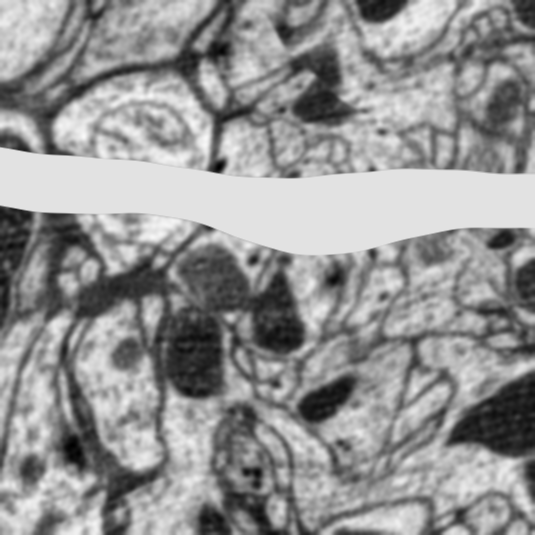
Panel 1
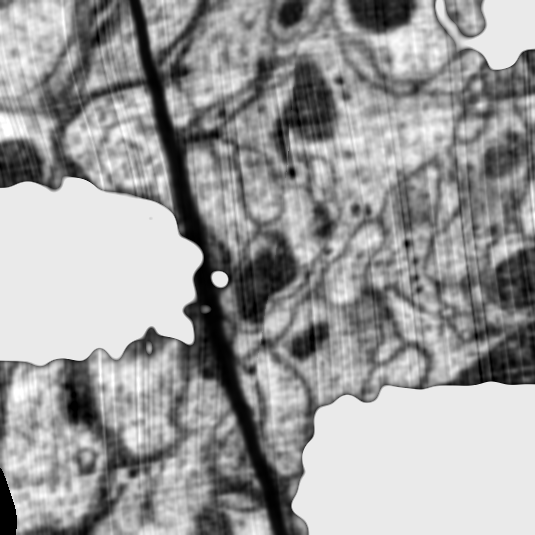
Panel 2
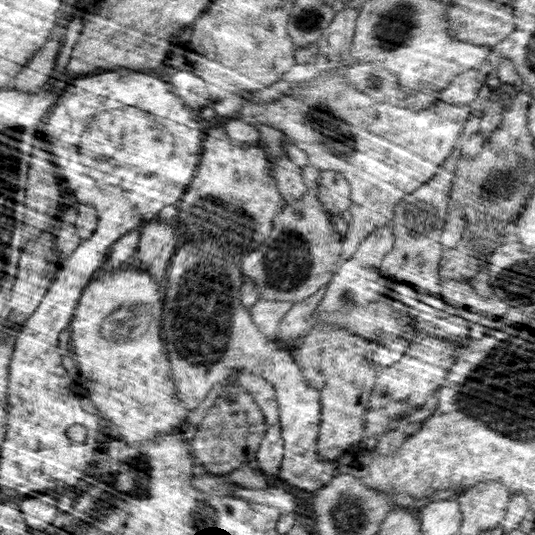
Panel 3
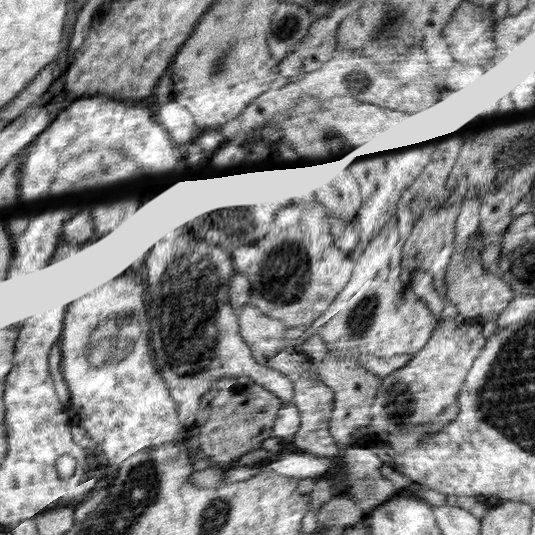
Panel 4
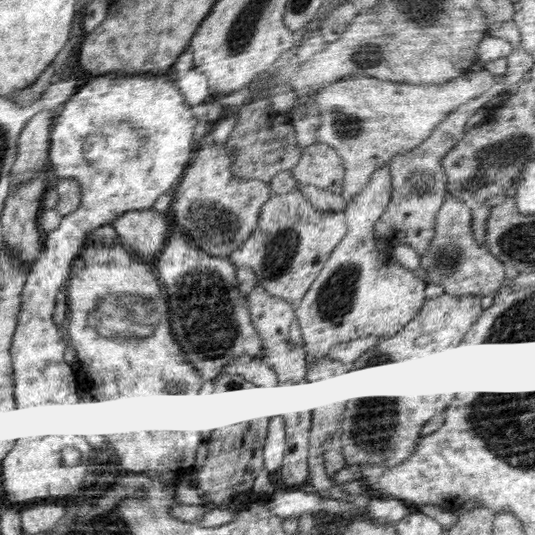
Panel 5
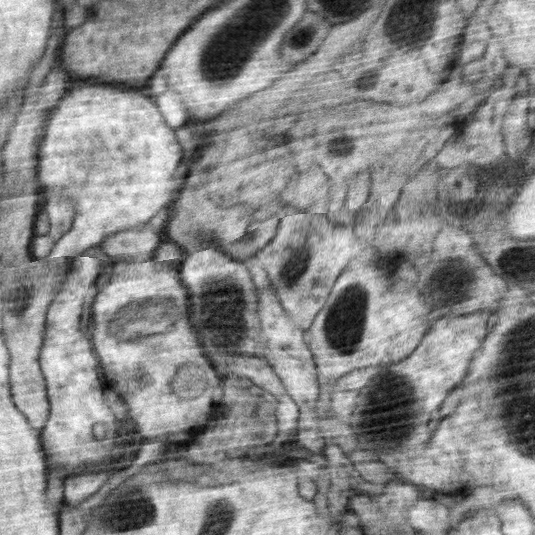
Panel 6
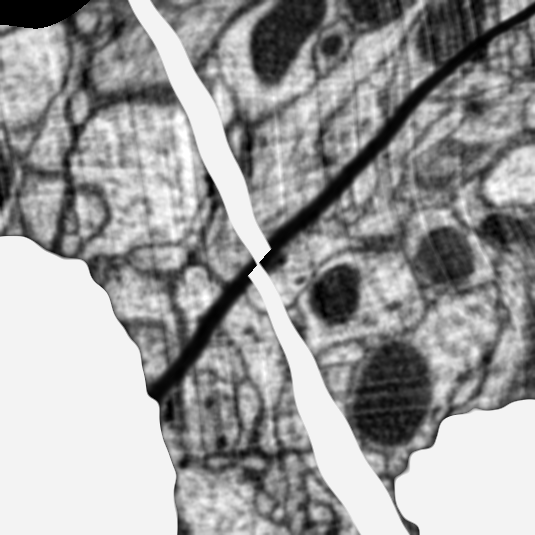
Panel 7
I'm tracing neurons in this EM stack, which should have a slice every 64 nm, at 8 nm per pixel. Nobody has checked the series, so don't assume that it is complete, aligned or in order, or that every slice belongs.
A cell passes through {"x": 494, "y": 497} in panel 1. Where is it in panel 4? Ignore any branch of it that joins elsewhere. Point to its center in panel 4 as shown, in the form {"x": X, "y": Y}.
{"x": 506, "y": 531}

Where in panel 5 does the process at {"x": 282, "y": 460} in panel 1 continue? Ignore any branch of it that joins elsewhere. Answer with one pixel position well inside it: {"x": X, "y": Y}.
{"x": 251, "y": 368}

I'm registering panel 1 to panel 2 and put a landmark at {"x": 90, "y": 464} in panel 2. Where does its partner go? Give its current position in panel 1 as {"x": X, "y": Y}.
{"x": 89, "y": 502}

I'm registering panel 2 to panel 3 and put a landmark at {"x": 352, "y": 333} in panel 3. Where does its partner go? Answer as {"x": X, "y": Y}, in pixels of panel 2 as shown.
{"x": 338, "y": 331}

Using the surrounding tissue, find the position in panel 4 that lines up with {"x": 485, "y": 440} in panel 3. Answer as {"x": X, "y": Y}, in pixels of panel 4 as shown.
{"x": 506, "y": 454}

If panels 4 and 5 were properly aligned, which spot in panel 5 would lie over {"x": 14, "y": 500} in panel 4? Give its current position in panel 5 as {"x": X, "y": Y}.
{"x": 20, "y": 483}

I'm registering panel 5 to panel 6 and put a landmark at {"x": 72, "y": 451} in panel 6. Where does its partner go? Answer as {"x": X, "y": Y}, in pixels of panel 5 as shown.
{"x": 34, "y": 475}

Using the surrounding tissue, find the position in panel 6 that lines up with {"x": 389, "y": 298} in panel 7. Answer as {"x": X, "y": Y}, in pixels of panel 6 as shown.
{"x": 392, "y": 328}

